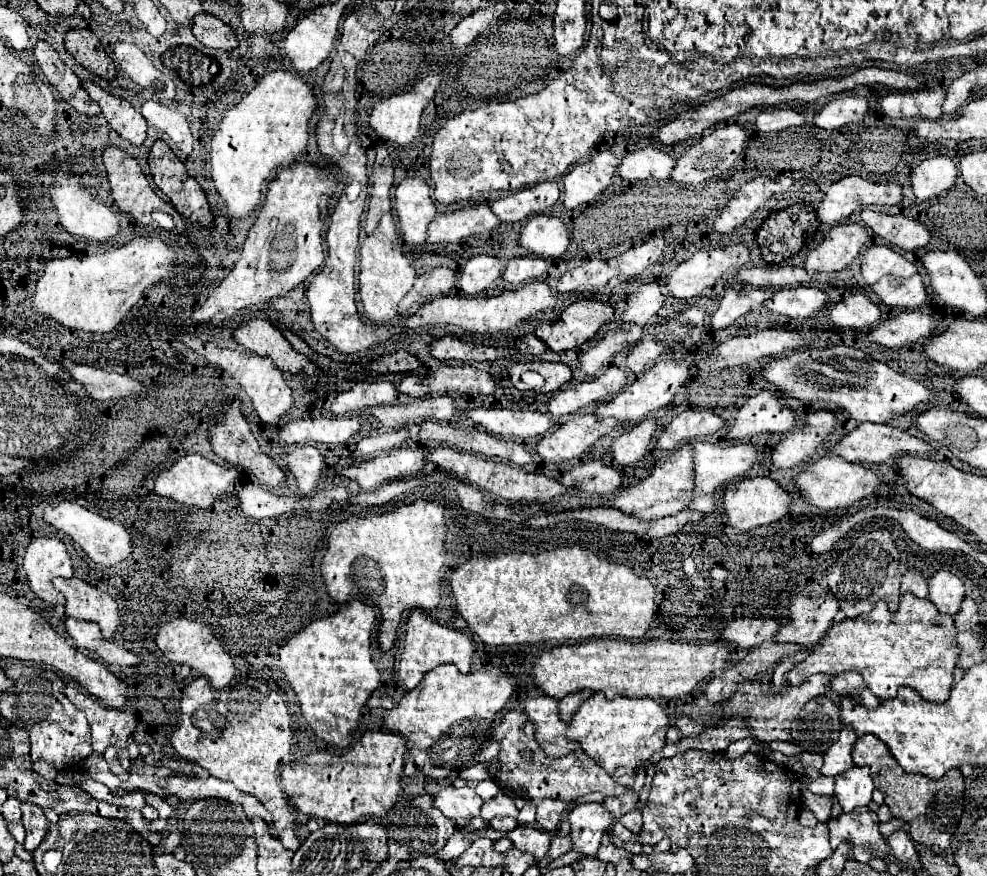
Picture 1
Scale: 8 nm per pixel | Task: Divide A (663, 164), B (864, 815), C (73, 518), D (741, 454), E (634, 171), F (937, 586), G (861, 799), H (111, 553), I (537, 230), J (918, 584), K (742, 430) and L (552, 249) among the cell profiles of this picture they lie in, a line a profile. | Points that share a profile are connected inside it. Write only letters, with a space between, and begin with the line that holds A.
A E
B
C H
D
F
G
I L
J
K

